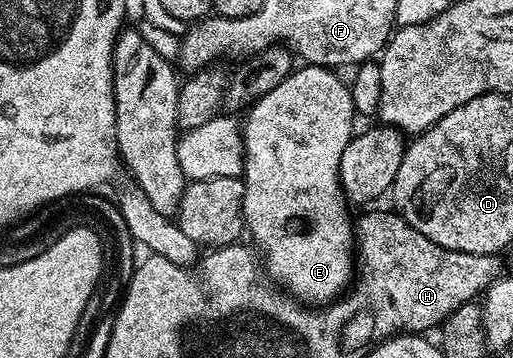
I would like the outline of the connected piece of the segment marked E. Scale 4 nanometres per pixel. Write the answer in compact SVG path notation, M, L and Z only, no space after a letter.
M301 65L293 69L281 84L276 85L275 89L262 96L253 106L248 108L246 119L243 119L244 134L244 155L245 164L243 172L243 182L245 192L243 193L243 215L245 217L245 231L247 235L257 242L256 250L260 252L263 258L263 269L269 273L274 284L277 284L284 292L293 294L302 302L309 305L326 305L332 303L350 286L351 280L355 275L355 223L351 218L349 220L350 208L347 206L347 200L341 189L341 158L343 149L347 149L349 140L355 134L353 128L353 119L355 112L351 93L346 80L341 80L336 70L327 67L315 67L312 65Z

